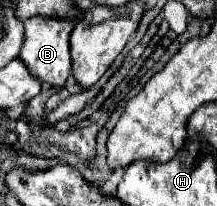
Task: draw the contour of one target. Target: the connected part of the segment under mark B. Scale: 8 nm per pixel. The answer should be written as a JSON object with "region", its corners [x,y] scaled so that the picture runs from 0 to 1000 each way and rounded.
{"region":[[[115,92],[115,209],[88,257],[88,286],[134,325],[152,364],[171,364],[198,403],[290,422],[309,374],[327,364],[327,267],[318,267],[318,170],[346,112],[318,92]]]}

